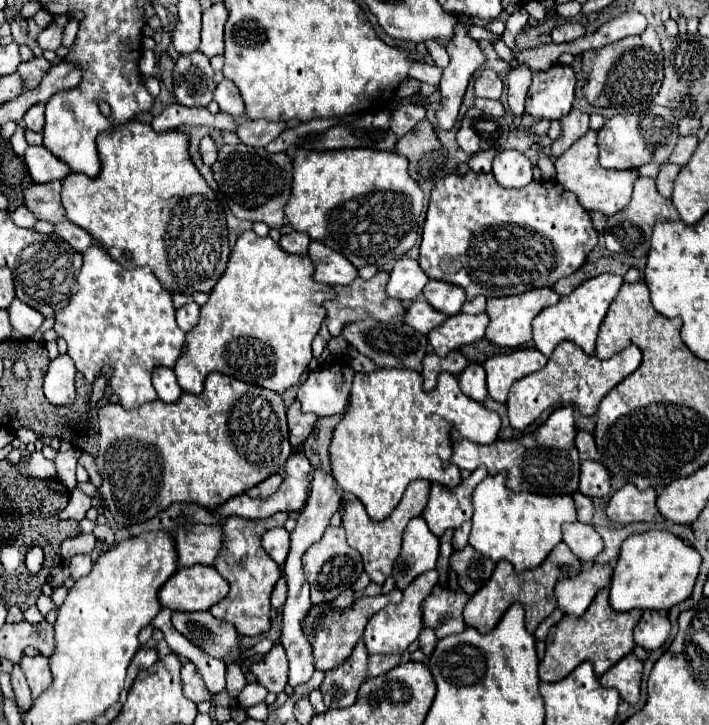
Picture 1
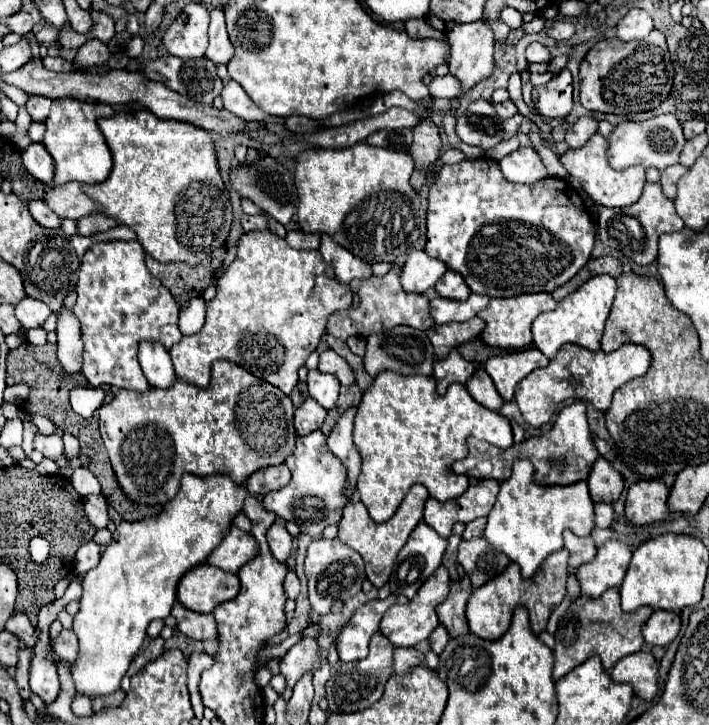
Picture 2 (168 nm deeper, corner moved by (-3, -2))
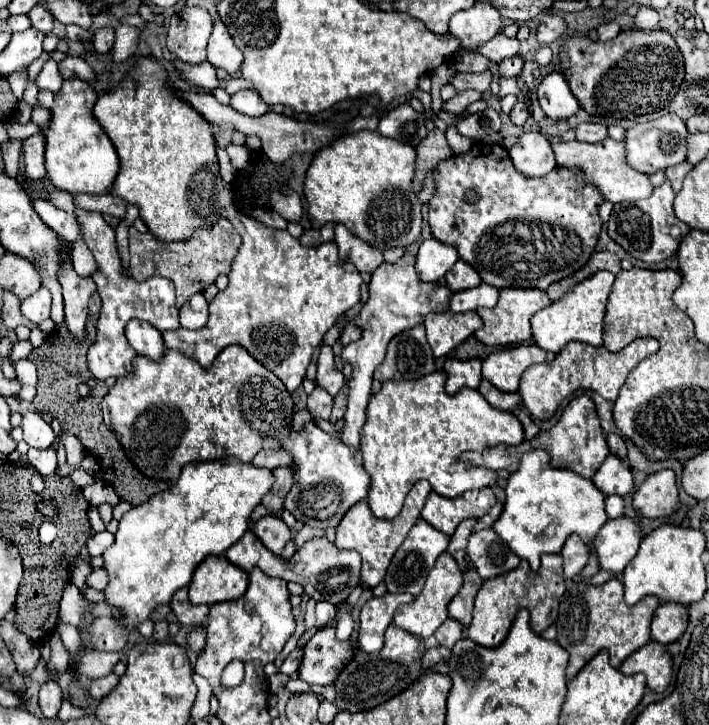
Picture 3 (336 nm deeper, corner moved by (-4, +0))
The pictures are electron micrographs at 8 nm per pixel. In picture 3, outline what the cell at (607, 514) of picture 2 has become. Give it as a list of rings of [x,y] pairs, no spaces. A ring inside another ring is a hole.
[[[611,495],[605,499],[605,509],[607,509],[607,515],[609,519],[617,519],[619,515],[623,515],[623,497],[619,495]]]

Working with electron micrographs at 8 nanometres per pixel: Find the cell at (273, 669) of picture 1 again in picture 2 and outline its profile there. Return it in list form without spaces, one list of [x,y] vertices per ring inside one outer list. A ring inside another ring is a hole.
[[[314,639],[298,641],[280,661],[280,675],[288,681],[290,689],[306,669],[318,669],[318,645]]]

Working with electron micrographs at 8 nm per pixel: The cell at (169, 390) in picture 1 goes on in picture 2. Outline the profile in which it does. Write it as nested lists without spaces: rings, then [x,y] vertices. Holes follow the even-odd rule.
[[[142,341],[140,351],[138,351],[138,361],[152,387],[170,389],[174,385],[174,381],[176,381],[174,365],[172,365],[168,351],[162,349],[162,345]]]

